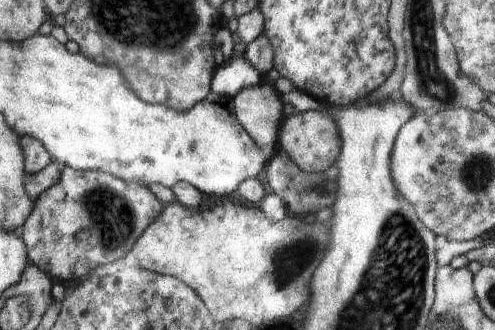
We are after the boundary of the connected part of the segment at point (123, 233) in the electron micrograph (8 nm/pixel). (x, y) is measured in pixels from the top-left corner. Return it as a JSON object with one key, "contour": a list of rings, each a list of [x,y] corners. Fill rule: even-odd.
{"contour":[[[64,167],[59,182],[40,194],[33,214],[20,232],[30,263],[54,281],[83,278],[91,268],[125,256],[144,234],[145,228],[163,212],[164,205],[145,186],[123,182],[116,176],[97,170],[77,171]]]}

